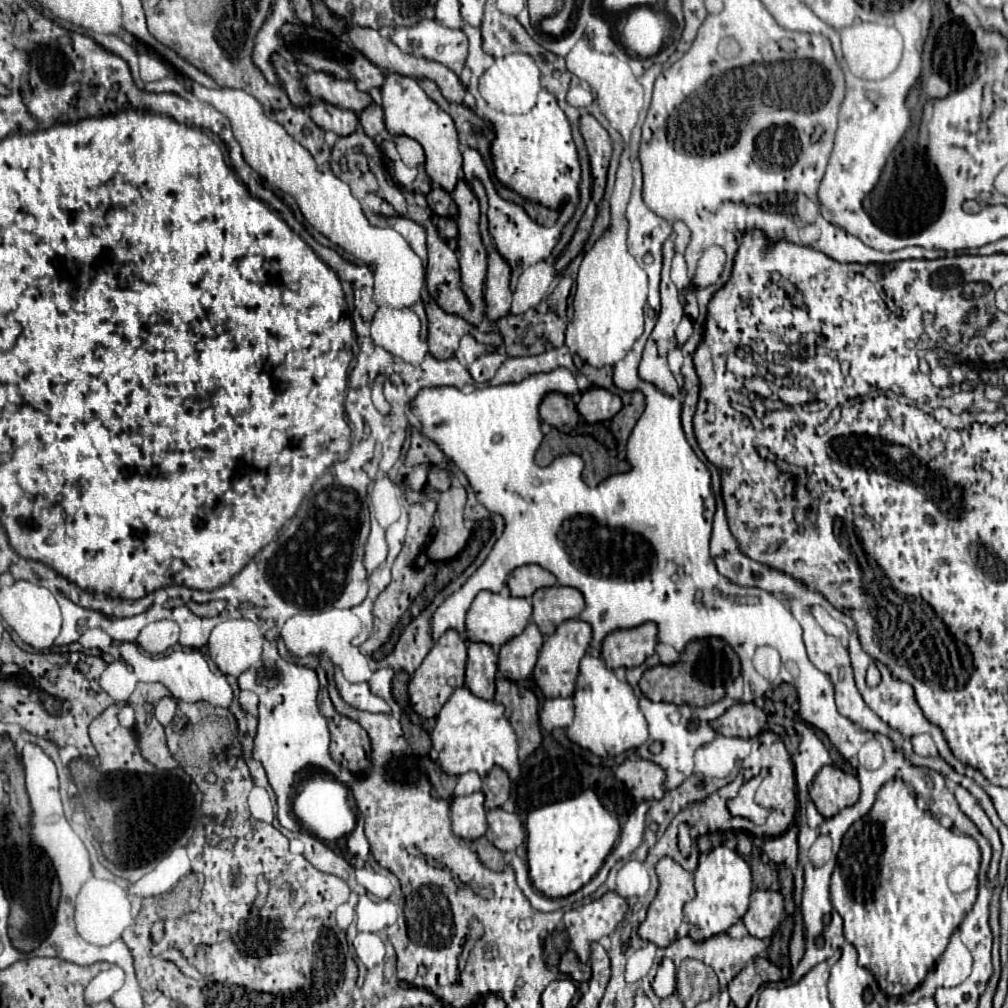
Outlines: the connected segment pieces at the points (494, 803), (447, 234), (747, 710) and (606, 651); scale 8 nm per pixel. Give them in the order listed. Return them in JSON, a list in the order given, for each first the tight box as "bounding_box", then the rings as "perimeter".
[{"bounding_box":[482,767,510,809],"perimeter":[[[494,767],[482,779],[482,793],[486,795],[486,809],[502,807],[510,797],[510,777],[502,767]]]},{"bounding_box":[438,217,458,239],"perimeter":[[[440,217],[440,221],[438,221],[438,233],[444,239],[456,239],[458,237],[458,225],[456,225],[456,221],[450,219],[450,217]]]},{"bounding_box":[712,703,766,739],"perimeter":[[[736,703],[724,717],[712,721],[712,727],[724,737],[754,739],[766,729],[766,713],[754,703]]]},{"bounding_box":[602,623,658,669],"perimeter":[[[652,623],[640,625],[640,629],[610,633],[602,643],[602,657],[610,669],[638,667],[654,653],[658,643],[658,629]]]}]

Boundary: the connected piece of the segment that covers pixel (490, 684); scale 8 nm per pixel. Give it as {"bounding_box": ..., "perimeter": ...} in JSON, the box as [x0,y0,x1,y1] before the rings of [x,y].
{"bounding_box":[466,643,498,699],"perimeter":[[[470,643],[466,665],[466,687],[480,699],[494,699],[494,679],[498,671],[498,655],[490,645]]]}

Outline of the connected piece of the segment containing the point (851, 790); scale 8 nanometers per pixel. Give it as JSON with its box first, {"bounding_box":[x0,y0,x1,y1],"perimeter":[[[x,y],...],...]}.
{"bounding_box":[810,765,860,819],"perimeter":[[[826,765],[810,789],[810,797],[824,819],[838,815],[842,809],[852,807],[860,797],[860,785],[854,775],[846,775],[840,769]]]}

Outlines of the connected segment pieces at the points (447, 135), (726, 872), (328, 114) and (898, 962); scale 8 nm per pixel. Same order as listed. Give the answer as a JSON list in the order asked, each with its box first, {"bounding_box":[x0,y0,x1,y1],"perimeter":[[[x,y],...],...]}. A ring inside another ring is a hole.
[{"bounding_box":[380,73,462,193],"perimeter":[[[388,73],[380,91],[382,91],[382,107],[384,107],[384,121],[388,133],[394,137],[406,135],[416,139],[426,155],[424,167],[428,177],[450,193],[456,187],[458,175],[462,171],[462,153],[458,149],[458,137],[452,117],[448,117],[448,113],[444,113],[412,77],[400,77],[396,73]]]},{"bounding_box":[684,845,754,943],"perimeter":[[[724,845],[716,847],[710,855],[700,859],[694,877],[696,877],[696,897],[688,905],[684,905],[684,921],[692,925],[688,937],[700,943],[714,935],[726,933],[746,915],[754,885],[748,863],[736,851]]]},{"bounding_box":[308,101,358,137],"perimeter":[[[318,101],[312,103],[308,107],[310,117],[316,121],[318,127],[322,127],[324,131],[332,131],[340,137],[352,135],[358,127],[358,115],[346,109],[336,109],[334,105],[328,105],[326,101]]]},{"bounding_box":[830,781,980,997],"perimeter":[[[890,781],[876,797],[876,805],[868,817],[856,821],[844,835],[838,853],[838,865],[832,875],[830,893],[834,909],[844,919],[844,937],[858,951],[858,963],[870,969],[886,995],[904,997],[918,989],[928,971],[944,953],[954,929],[962,923],[968,909],[976,901],[976,881],[964,893],[952,893],[948,885],[950,871],[956,865],[968,865],[978,873],[980,849],[968,835],[944,829],[936,817],[918,809],[916,797],[904,781]]]}]

